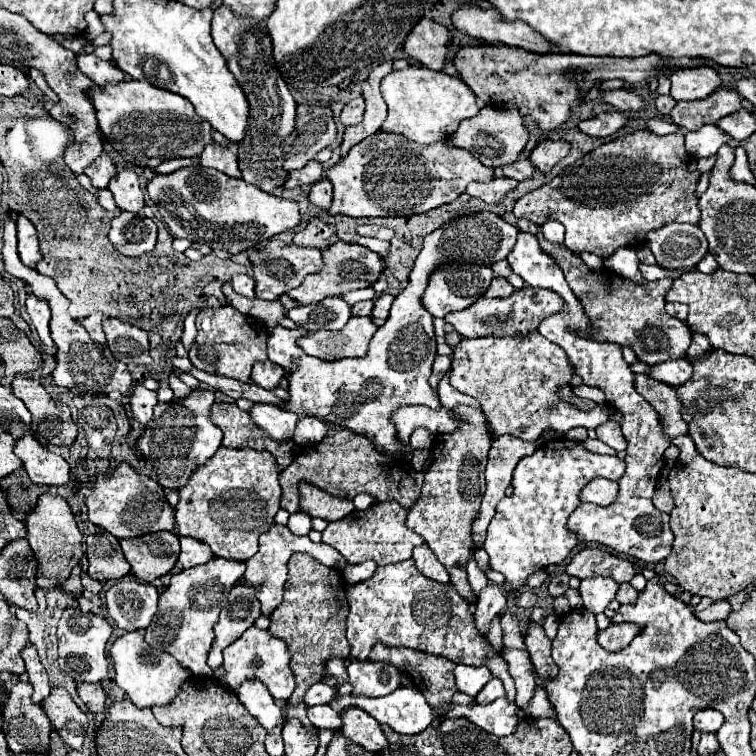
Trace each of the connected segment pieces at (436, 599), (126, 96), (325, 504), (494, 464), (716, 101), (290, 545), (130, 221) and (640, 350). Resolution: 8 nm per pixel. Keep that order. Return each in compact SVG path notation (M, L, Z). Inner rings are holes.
M412 558L398 564L380 566L372 578L354 586L346 586L346 600L350 606L346 638L352 658L368 658L370 648L376 642L382 642L388 646L404 646L444 656L454 664L486 664L492 676L504 682L506 698L515 702L516 689L508 666L502 656L476 634L474 618L466 608L466 598L462 598L452 584L440 584L420 574Z
M128 80L94 86L86 94L96 110L102 138L130 166L156 168L160 162L170 158L196 158L196 154L212 142L212 128L196 114L194 106L186 98L156 88L150 82Z
M300 482L298 486L300 486L300 512L304 514L322 518L328 522L336 522L340 518L346 518L354 510L352 500L330 496L308 482Z
M504 434L492 442L490 454L488 454L488 466L486 466L486 492L482 496L482 504L478 510L478 516L472 522L472 540L476 548L482 548L486 538L486 528L494 516L496 504L504 498L506 488L512 482L512 472L520 458L536 452L544 440L536 442L520 442L520 438L512 438L510 434Z
M718 90L706 100L694 102L678 102L670 112L670 118L676 126L686 128L690 132L698 130L706 124L716 124L720 118L734 114L742 108L742 98L732 90Z
M272 526L264 536L260 536L260 550L258 550L256 556L252 556L246 562L246 572L240 578L240 582L244 582L246 586L252 586L256 590L254 596L258 598L264 616L270 616L282 602L282 588L284 588L284 582L286 582L286 572L288 572L286 564L288 564L288 558L294 552L308 552L318 562L322 562L330 568L336 568L336 570L344 570L346 564L348 564L344 560L344 556L338 550L334 550L332 546L328 546L324 542L314 544L308 536L294 536L286 526Z
M118 212L112 220L108 238L120 254L142 256L156 244L156 224L146 216Z
M520 218L516 222L518 230L530 232L538 238L540 248L556 258L556 264L562 268L568 286L572 286L574 296L582 302L584 312L590 320L590 332L584 334L588 338L594 338L596 342L614 342L620 346L630 346L640 362L654 366L656 362L666 362L672 358L682 358L690 346L690 330L686 322L680 322L672 316L668 316L665 310L666 290L672 286L672 278L662 278L654 282L642 282L636 284L624 276L614 274L612 270L590 270L578 254L570 252L562 244L552 244L542 236L542 228L530 220Z

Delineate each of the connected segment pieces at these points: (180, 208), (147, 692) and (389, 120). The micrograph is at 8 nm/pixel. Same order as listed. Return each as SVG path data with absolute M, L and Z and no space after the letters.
M190 166L170 174L154 174L146 184L146 192L174 238L188 238L190 242L208 244L228 254L256 248L300 224L300 212L294 200L278 198L244 180L228 178L214 168Z
M140 632L122 634L112 644L108 654L114 666L112 680L138 708L154 708L168 704L180 692L180 686L190 678L190 672L178 666L178 662L170 654L160 654L160 650L152 650Z
M410 66L406 70L390 72L382 82L382 96L388 106L388 116L382 124L384 132L402 134L418 144L434 144L450 138L458 124L478 114L474 92L454 76L432 72L424 66Z

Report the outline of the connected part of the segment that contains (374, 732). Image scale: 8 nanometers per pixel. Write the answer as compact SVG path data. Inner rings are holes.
M348 708L342 712L342 720L344 720L344 726L340 728L340 732L348 736L352 742L364 746L366 750L380 752L382 748L388 746L380 724L364 710Z

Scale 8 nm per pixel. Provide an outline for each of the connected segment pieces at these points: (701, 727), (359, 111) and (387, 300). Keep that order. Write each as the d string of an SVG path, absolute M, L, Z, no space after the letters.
M698 710L694 714L694 728L698 732L718 732L718 728L722 726L724 716L718 710Z
M358 96L358 98L350 100L350 102L344 106L344 110L342 110L342 114L340 114L340 122L342 122L344 126L360 124L360 122L362 122L362 116L364 116L364 98Z
M382 294L382 296L376 300L376 304L374 304L372 316L374 316L374 318L382 318L382 320L386 320L386 318L388 318L388 312L390 312L390 306L392 306L392 300L394 300L394 296L390 296L390 294Z

